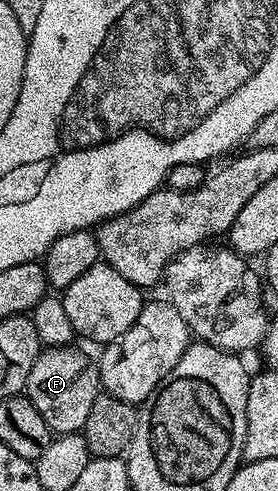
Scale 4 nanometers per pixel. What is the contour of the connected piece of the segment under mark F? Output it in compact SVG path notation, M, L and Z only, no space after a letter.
M44 348L33 363L25 386L25 396L41 411L41 419L55 435L83 430L89 411L93 411L93 399L101 392L98 364L90 365L86 355L73 348Z

